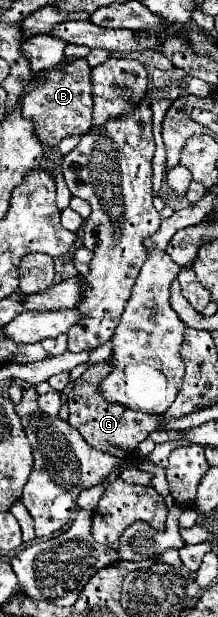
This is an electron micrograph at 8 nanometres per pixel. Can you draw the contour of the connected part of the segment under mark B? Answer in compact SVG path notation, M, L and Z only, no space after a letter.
M78 58L66 64L62 70L42 70L34 76L36 86L30 94L22 98L22 114L32 118L36 124L36 134L44 146L56 146L64 136L86 134L92 120L92 88L90 88L90 66L86 60Z

